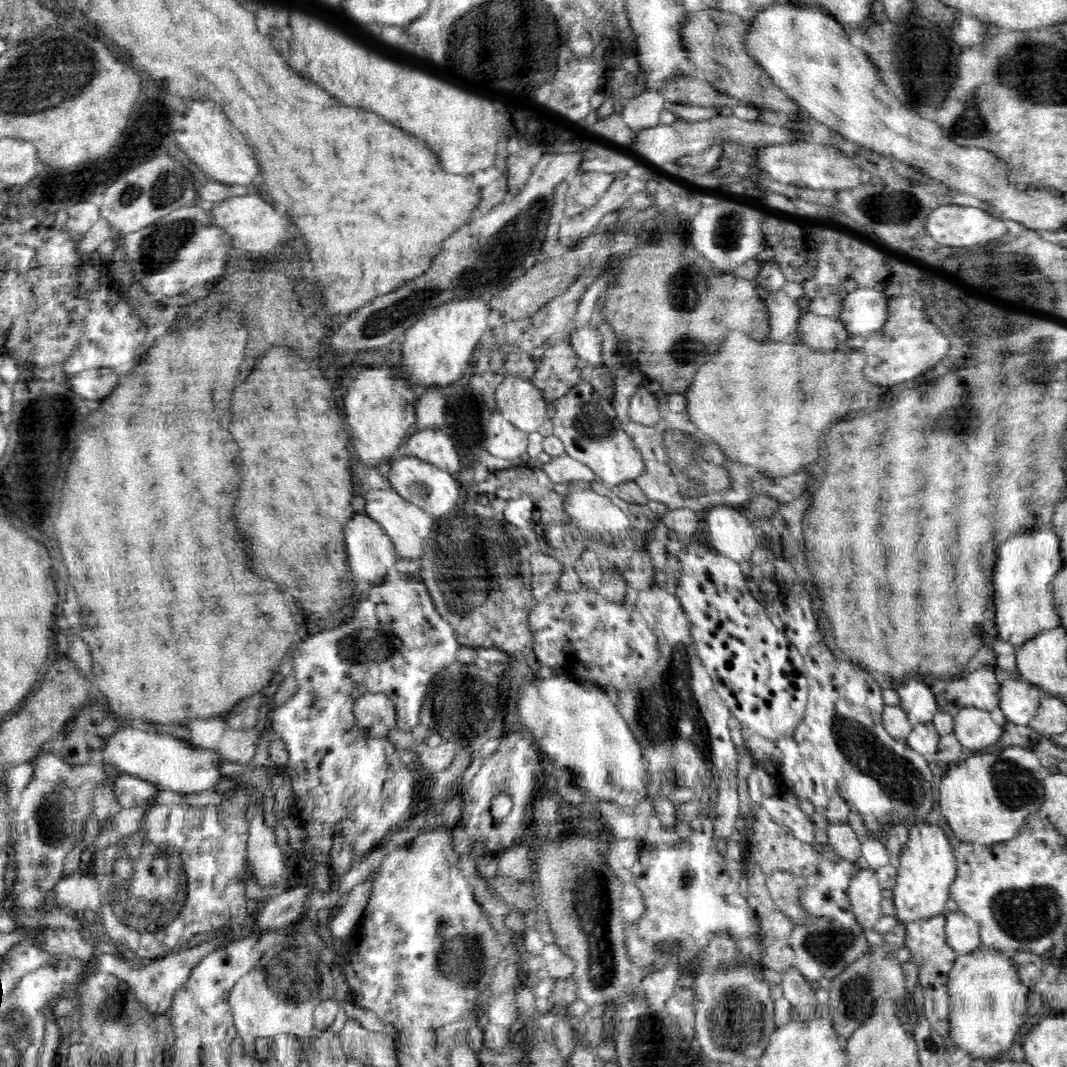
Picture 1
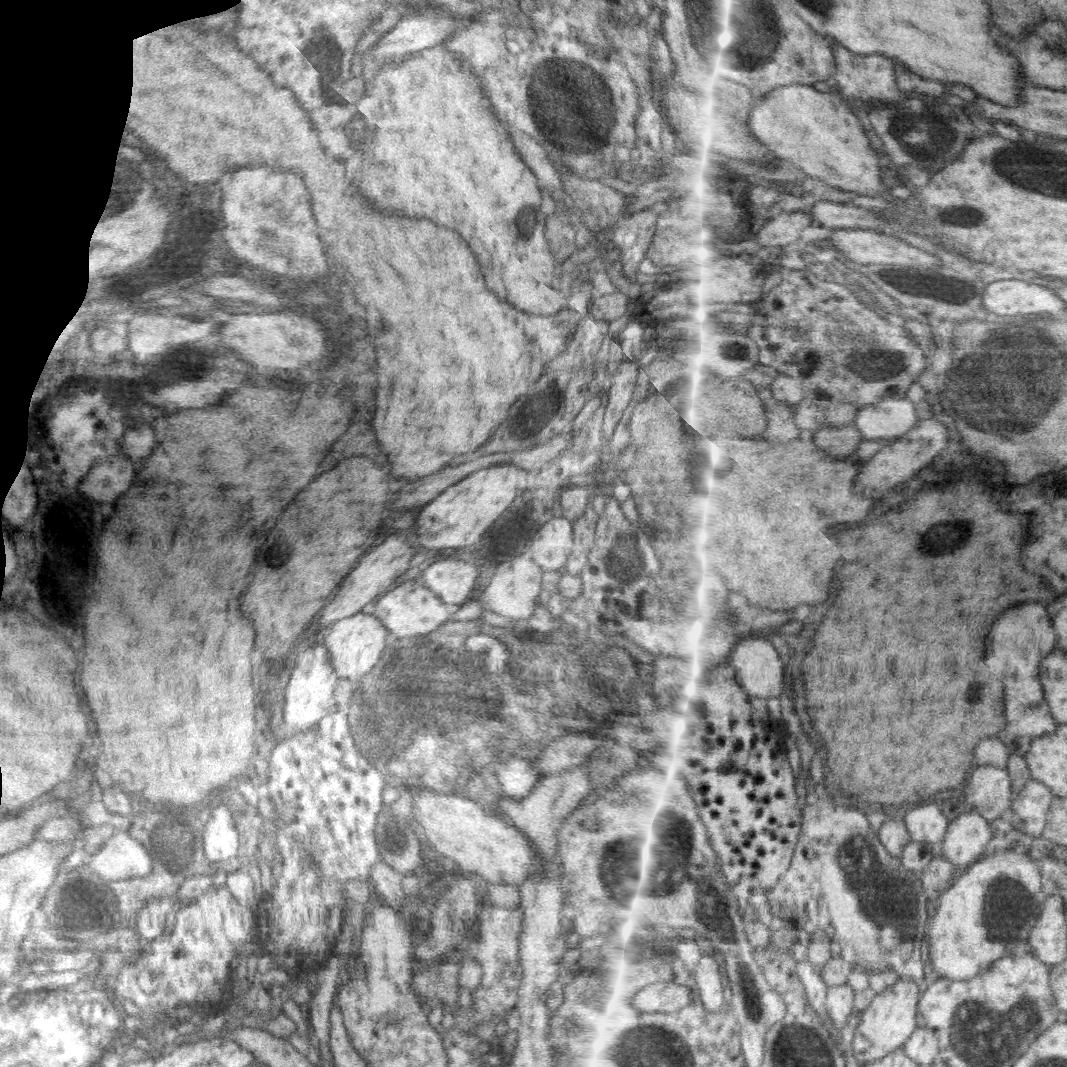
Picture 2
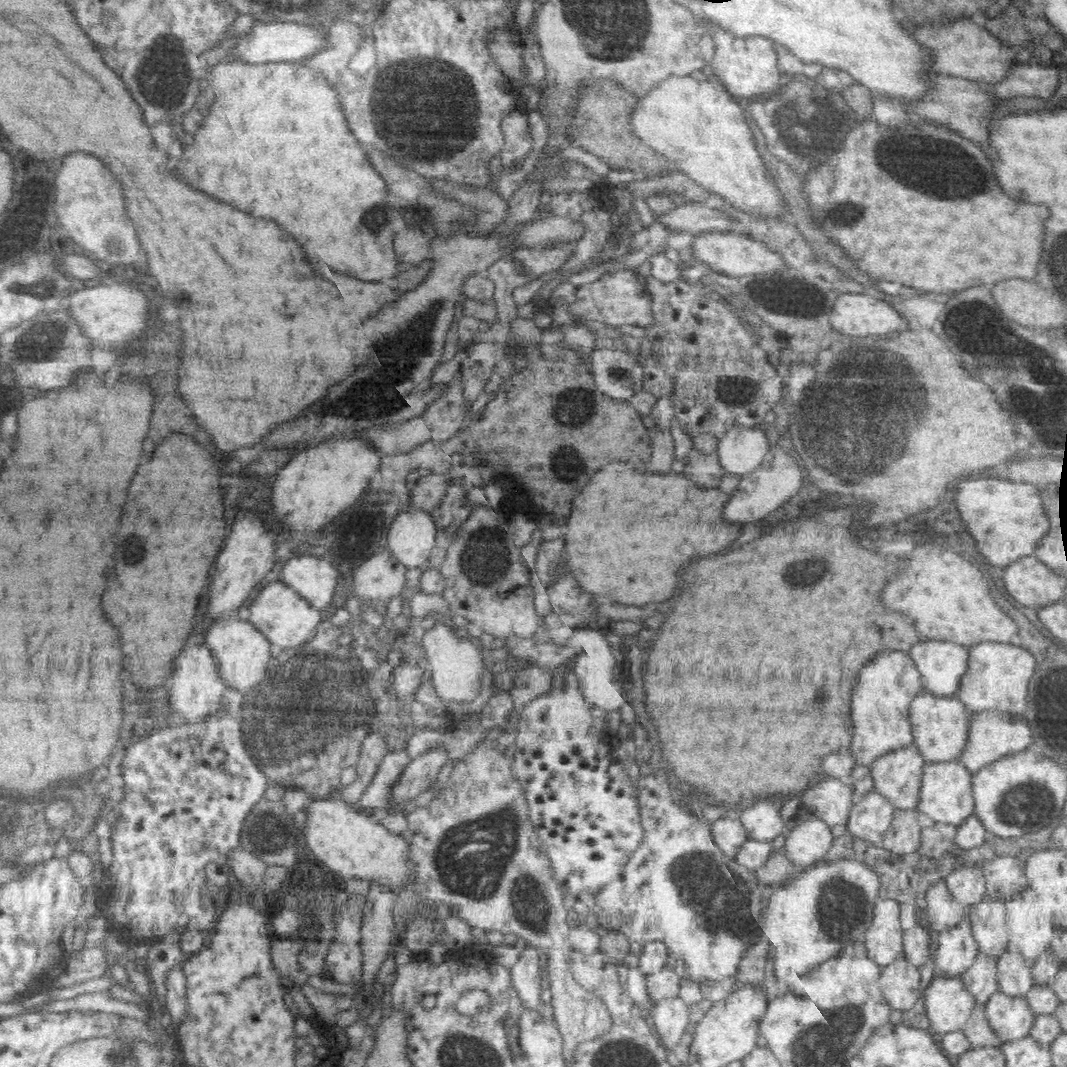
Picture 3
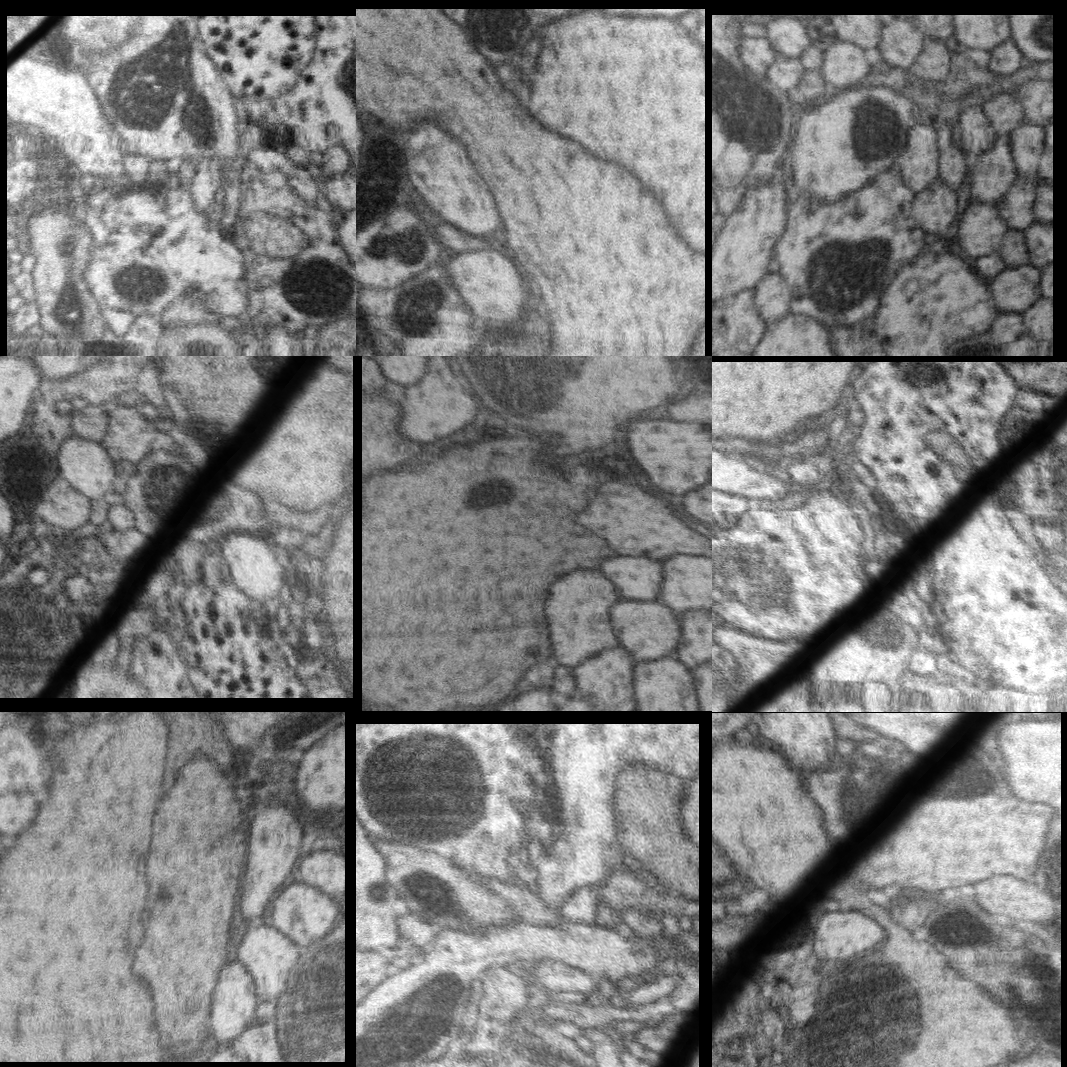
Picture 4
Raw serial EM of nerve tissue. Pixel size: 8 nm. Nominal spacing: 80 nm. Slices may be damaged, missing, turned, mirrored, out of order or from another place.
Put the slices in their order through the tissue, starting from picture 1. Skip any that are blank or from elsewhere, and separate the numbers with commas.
1, 4, 3, 2

